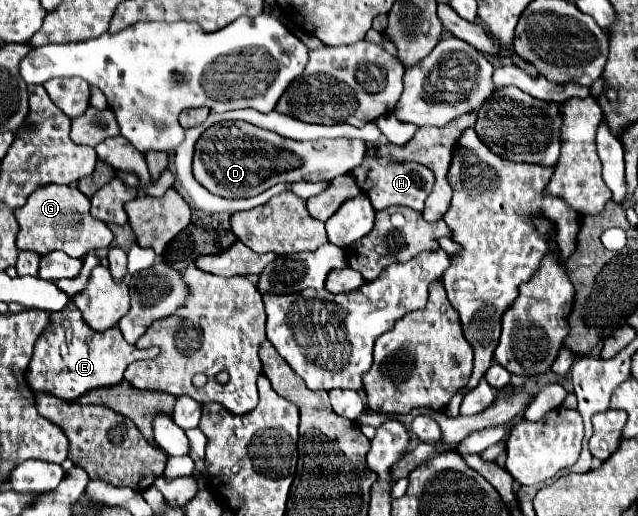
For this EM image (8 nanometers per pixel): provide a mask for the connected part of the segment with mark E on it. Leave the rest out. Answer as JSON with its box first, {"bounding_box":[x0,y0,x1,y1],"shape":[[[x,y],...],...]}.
{"bounding_box":[26,303,158,399],"shape":[[[68,303],[64,307],[64,311],[58,311],[58,313],[50,313],[50,325],[48,329],[38,337],[36,341],[36,347],[34,347],[34,357],[30,361],[30,367],[26,371],[26,381],[28,385],[34,389],[34,391],[48,391],[60,399],[76,399],[80,395],[84,395],[86,391],[90,389],[96,389],[96,387],[110,387],[110,385],[116,385],[124,379],[124,371],[126,367],[132,363],[132,361],[138,361],[138,359],[154,359],[158,355],[158,347],[150,347],[150,349],[138,349],[130,343],[126,343],[126,339],[120,335],[120,329],[114,327],[114,329],[108,329],[108,331],[94,331],[86,325],[86,321],[82,319],[80,311]]]}

